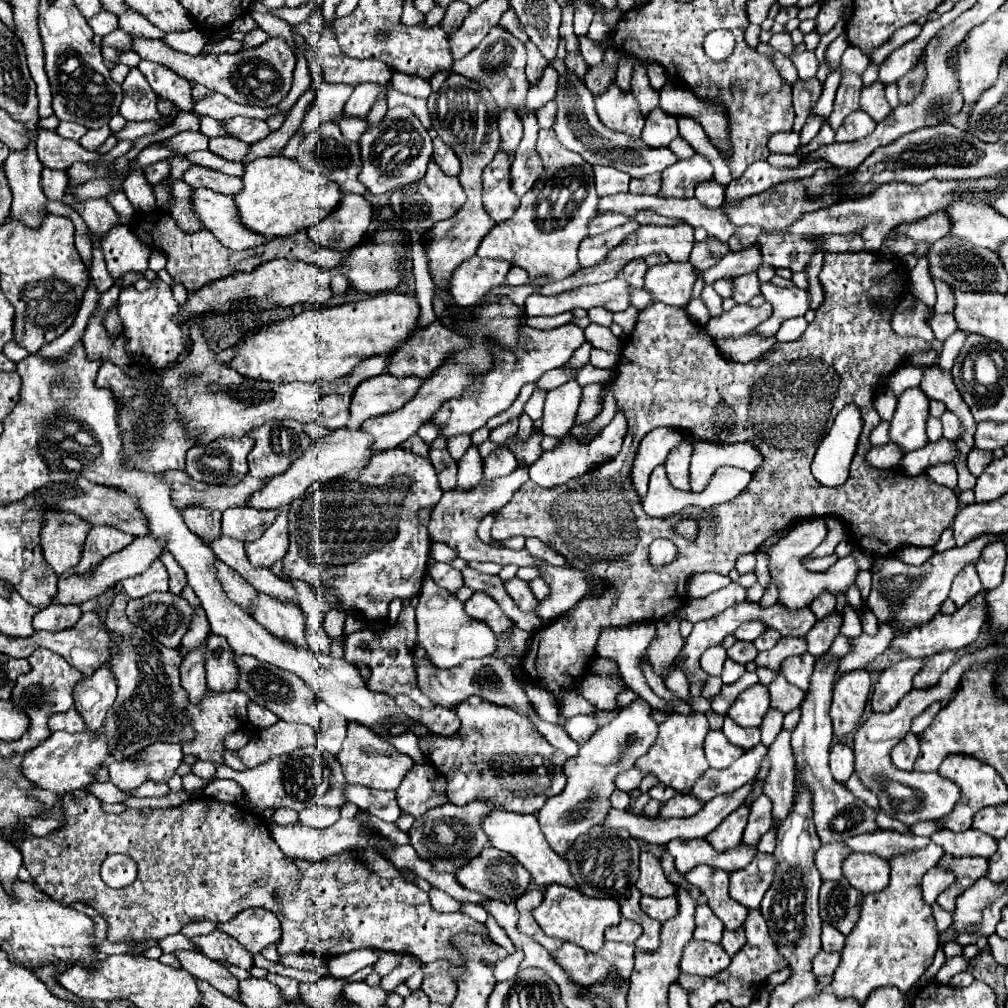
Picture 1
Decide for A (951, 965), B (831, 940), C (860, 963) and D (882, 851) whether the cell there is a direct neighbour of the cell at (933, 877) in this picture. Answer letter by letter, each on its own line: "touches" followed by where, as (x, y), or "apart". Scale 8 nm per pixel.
A: apart
B: apart
C: touches (919, 887)
D: apart

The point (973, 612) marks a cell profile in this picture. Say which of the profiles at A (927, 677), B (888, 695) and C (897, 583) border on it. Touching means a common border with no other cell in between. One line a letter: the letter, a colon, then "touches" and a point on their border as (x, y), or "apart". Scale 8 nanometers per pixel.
A: touches (939, 653)
B: touches (914, 657)
C: touches (918, 626)

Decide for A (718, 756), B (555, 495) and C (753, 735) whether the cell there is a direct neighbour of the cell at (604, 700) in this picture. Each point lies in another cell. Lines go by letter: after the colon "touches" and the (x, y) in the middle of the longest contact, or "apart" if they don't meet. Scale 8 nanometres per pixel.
A: apart
B: touches (581, 679)
C: apart

